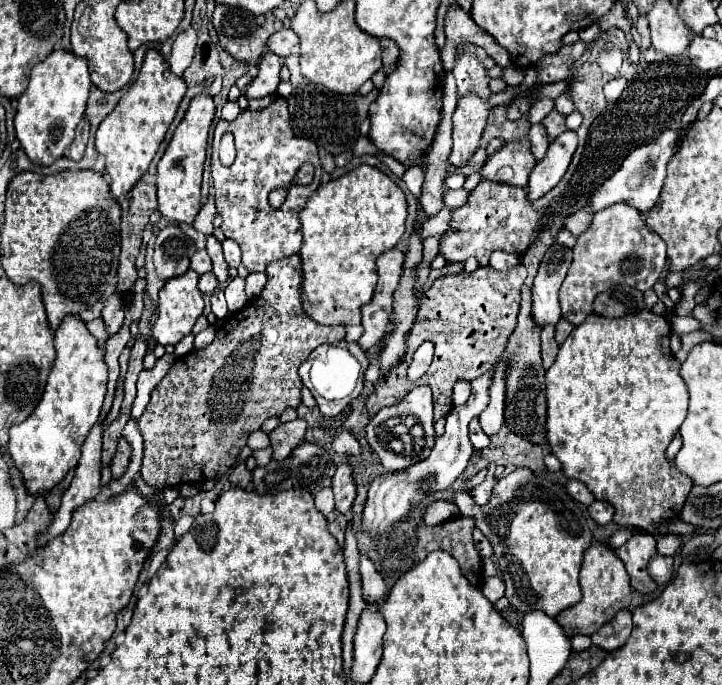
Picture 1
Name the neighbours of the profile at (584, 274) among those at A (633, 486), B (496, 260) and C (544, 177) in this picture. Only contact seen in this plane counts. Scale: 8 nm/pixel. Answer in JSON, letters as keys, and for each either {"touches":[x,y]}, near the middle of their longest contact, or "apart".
{"A":{"touches":[585,319]},"B":"apart","C":"apart"}

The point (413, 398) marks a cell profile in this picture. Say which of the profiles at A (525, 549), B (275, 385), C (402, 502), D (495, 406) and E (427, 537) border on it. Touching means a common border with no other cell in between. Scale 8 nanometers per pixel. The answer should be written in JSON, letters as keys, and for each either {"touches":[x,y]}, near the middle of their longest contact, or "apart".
{"A":"apart","B":"apart","C":{"touches":[414,463]},"D":"apart","E":"apart"}

